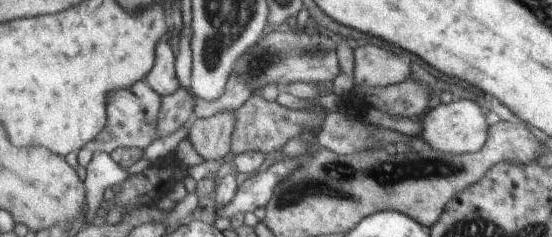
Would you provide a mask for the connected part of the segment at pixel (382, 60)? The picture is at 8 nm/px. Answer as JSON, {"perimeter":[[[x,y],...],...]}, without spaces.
{"perimeter":[[[380,45],[353,47],[354,85],[386,87],[403,82],[410,75],[410,67],[400,55]]]}

